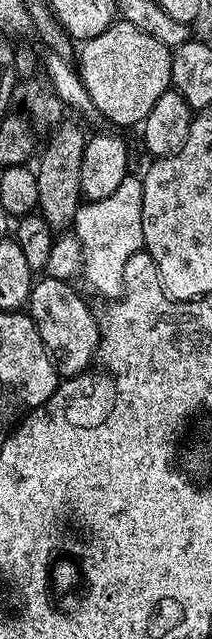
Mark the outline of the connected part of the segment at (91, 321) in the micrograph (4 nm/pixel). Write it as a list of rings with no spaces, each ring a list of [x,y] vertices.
[[[45,276],[38,279],[29,295],[27,311],[43,338],[43,346],[49,351],[58,377],[78,376],[89,371],[101,347],[101,326],[98,317],[93,316],[89,304],[73,289],[67,280]]]

